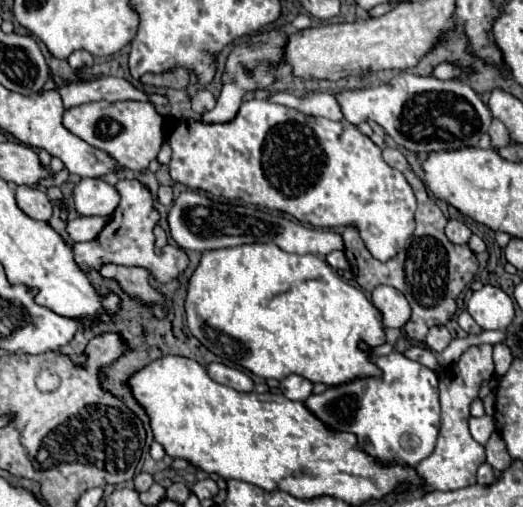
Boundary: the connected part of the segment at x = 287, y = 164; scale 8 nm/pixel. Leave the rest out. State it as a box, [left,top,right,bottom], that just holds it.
[167,99,417,263]

